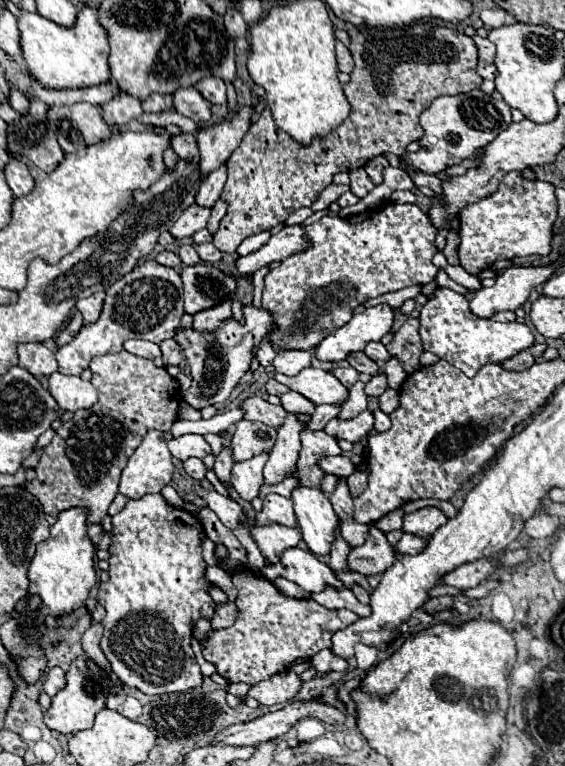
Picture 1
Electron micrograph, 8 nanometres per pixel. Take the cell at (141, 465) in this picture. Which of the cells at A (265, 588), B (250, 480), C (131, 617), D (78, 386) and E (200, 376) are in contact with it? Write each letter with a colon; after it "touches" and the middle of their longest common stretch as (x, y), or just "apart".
A: apart
B: apart
C: touches (144, 495)
D: apart
E: apart

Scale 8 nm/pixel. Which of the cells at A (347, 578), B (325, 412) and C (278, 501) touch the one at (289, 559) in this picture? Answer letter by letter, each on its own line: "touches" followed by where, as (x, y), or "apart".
A: touches (340, 579)
B: apart
C: apart

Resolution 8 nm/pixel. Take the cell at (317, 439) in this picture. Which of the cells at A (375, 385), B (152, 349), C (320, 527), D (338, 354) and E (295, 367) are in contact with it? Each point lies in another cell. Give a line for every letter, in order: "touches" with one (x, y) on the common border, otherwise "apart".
A: apart
B: apart
C: touches (310, 486)
D: apart
E: apart

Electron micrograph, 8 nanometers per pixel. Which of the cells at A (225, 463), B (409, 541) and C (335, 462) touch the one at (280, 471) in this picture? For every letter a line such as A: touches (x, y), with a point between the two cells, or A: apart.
A: apart
B: apart
C: apart

